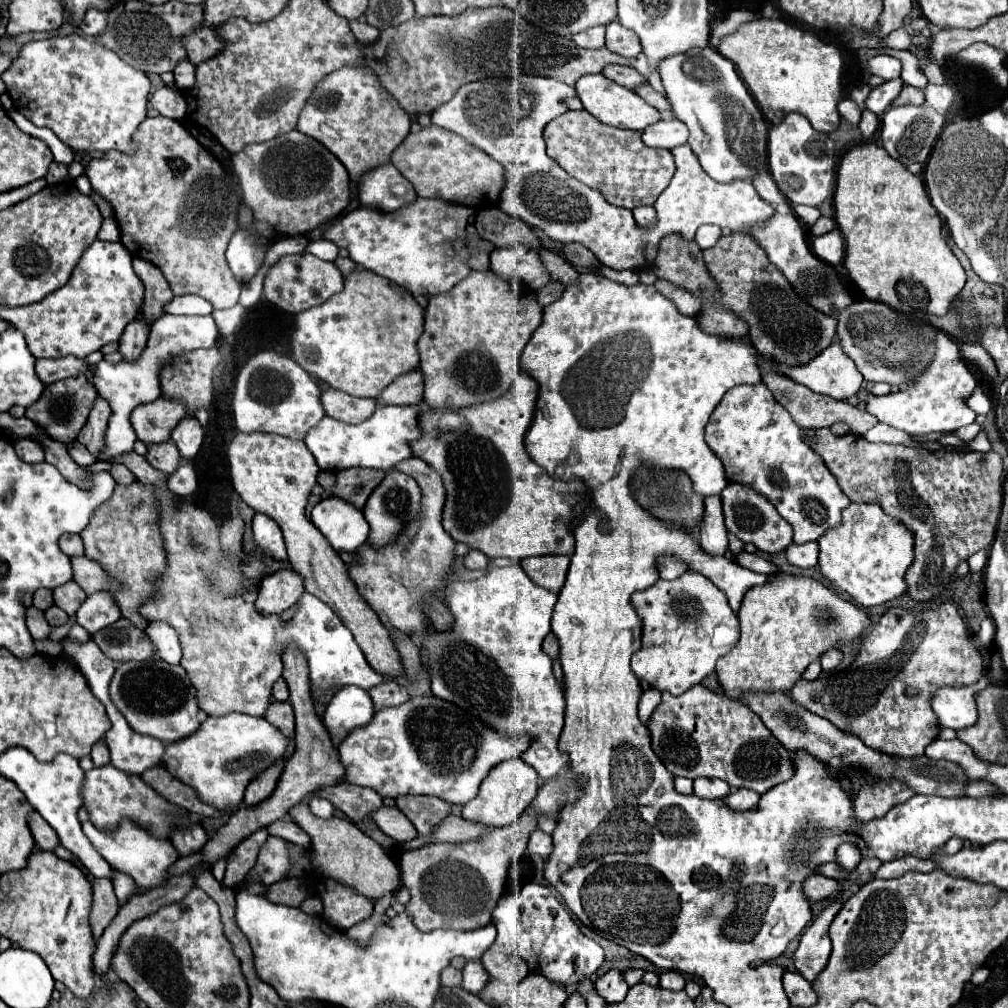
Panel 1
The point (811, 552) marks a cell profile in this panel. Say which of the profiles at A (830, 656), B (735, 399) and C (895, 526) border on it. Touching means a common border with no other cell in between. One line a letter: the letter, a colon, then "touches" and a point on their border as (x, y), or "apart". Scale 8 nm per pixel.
A: apart
B: touches (805, 542)
C: touches (818, 553)

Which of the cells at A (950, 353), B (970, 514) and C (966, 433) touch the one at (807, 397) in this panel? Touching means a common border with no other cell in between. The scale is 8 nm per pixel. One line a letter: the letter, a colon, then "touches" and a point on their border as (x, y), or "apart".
A: touches (872, 414)
B: touches (820, 427)
C: apart

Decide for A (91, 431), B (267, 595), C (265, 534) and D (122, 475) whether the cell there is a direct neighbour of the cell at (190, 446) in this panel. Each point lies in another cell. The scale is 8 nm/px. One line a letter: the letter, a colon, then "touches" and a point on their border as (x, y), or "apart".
A: apart
B: apart
C: apart
D: apart

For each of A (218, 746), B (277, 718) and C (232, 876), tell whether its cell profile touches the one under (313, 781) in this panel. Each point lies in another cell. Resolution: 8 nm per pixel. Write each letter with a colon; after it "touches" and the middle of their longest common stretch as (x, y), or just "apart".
A: touches (236, 809)
B: touches (294, 717)
C: touches (245, 838)

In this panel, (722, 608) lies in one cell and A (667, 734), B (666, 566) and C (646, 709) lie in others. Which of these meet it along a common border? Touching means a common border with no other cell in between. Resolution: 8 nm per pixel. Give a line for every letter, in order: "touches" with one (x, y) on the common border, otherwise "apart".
A: touches (683, 692)
B: touches (673, 578)
C: touches (656, 688)

